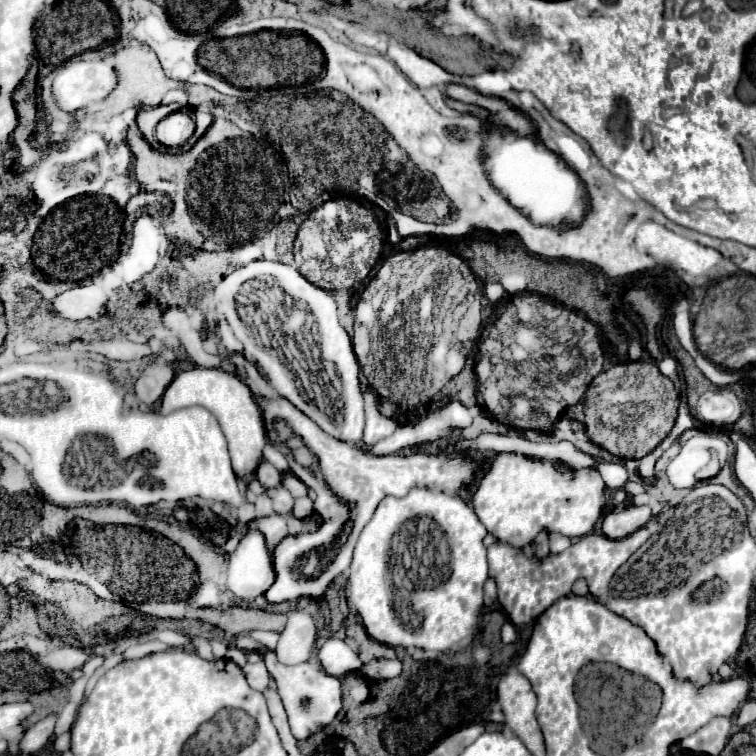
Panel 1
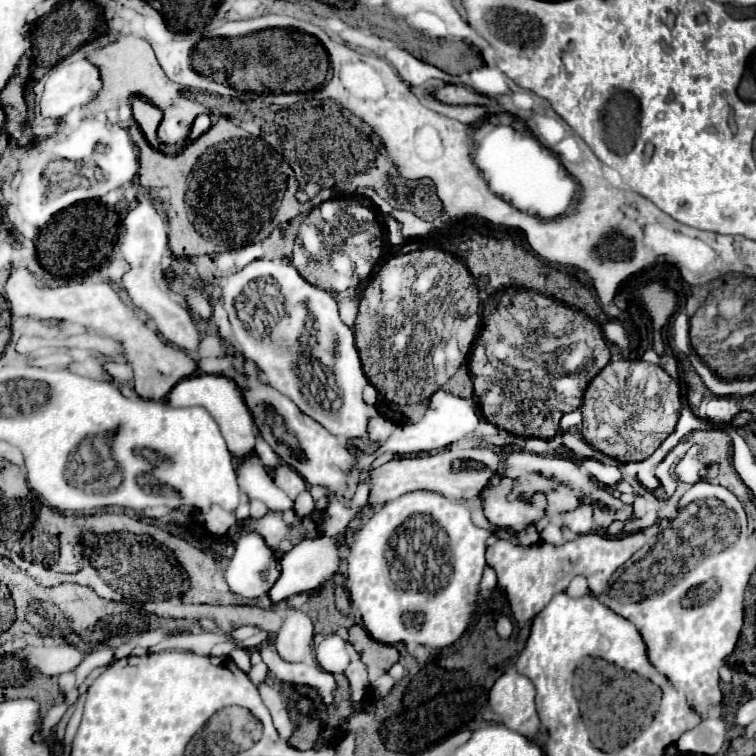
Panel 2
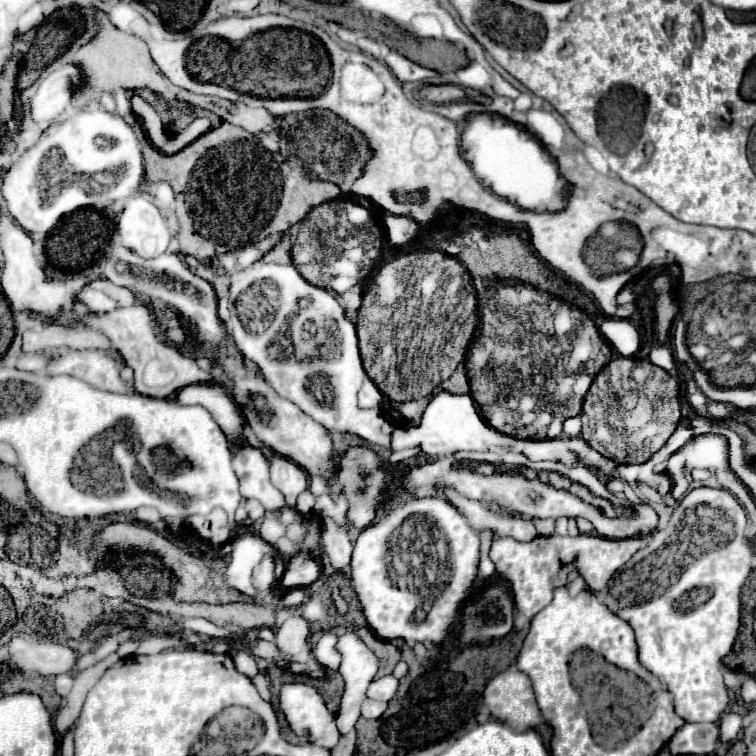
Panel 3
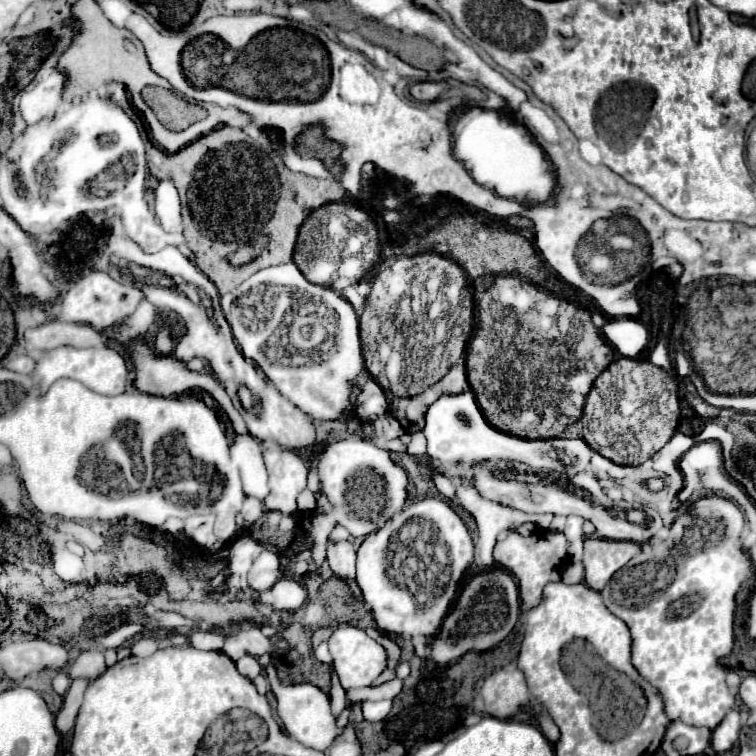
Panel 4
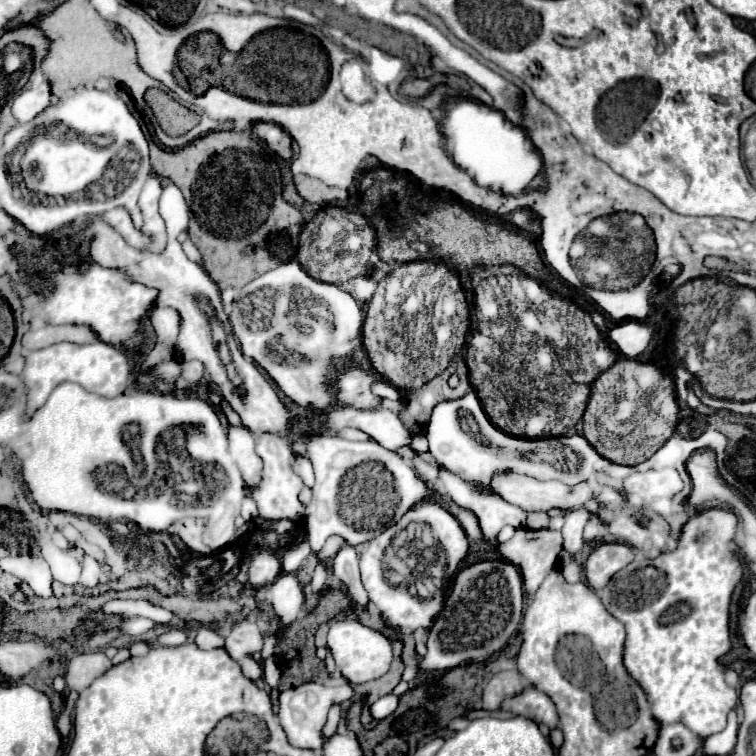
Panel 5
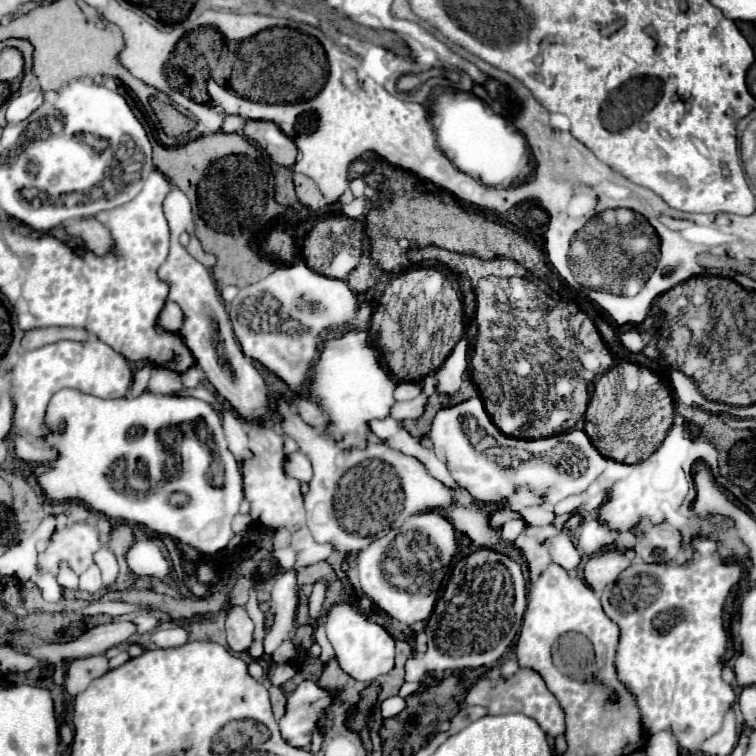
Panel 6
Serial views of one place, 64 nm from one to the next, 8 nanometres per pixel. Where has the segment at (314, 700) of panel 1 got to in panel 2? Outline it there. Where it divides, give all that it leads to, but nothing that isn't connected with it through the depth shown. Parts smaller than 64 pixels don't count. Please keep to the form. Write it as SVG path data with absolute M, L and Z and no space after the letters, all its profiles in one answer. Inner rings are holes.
M274 642L260 644L258 652L260 652L262 660L268 664L274 678L278 678L280 682L292 684L292 686L310 686L310 688L318 690L318 694L322 696L322 702L326 706L332 706L332 700L334 700L332 694L336 688L336 680L330 672L326 672L314 664L282 660L276 652Z

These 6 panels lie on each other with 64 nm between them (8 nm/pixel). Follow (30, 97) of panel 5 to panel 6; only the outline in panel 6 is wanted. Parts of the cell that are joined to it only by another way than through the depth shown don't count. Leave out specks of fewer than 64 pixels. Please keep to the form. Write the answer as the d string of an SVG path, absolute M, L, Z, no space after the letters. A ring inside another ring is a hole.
M30 90L30 92L16 94L8 104L6 122L8 124L18 124L18 122L26 120L40 104L42 104L42 92L40 90Z

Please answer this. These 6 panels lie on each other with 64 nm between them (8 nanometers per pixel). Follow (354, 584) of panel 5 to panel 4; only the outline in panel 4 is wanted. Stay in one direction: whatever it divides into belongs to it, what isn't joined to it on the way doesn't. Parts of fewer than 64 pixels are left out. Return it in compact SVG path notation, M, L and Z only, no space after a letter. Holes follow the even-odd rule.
M350 542L328 544L328 564L338 578L352 582L356 578L356 550L354 550L354 546Z

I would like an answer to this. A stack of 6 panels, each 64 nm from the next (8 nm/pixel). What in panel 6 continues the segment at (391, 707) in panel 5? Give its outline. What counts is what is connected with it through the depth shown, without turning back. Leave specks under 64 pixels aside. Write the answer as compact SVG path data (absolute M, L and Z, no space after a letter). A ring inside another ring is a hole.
M394 696L394 698L388 698L388 700L382 702L380 714L382 714L384 718L392 718L392 716L398 716L404 708L406 708L406 700L400 698L400 696Z

